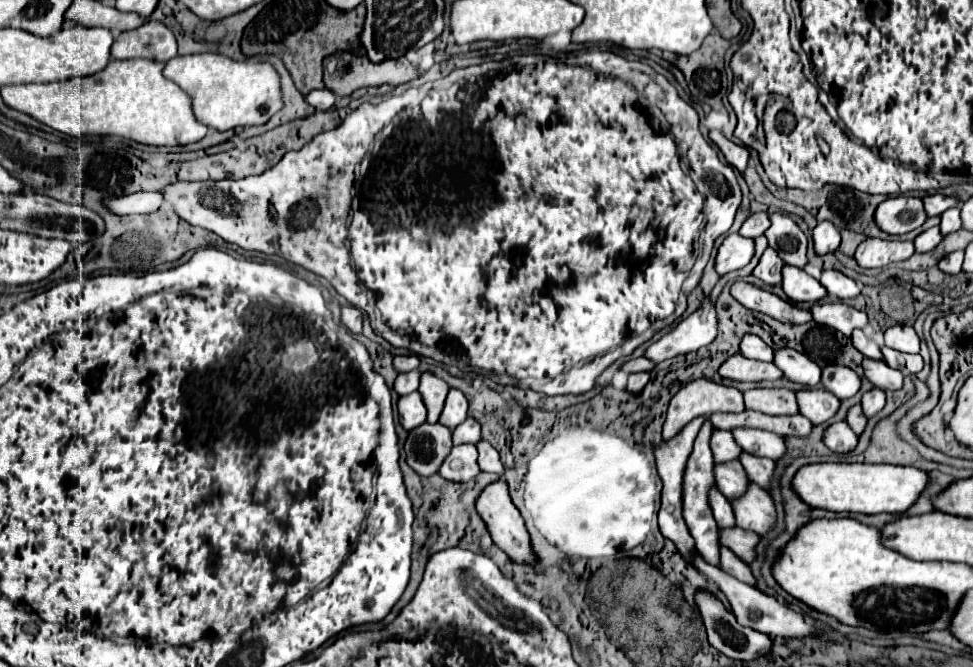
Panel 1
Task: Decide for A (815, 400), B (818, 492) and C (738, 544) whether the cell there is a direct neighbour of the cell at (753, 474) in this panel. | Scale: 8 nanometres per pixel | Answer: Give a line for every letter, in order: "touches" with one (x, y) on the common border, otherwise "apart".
A: apart
B: apart
C: apart

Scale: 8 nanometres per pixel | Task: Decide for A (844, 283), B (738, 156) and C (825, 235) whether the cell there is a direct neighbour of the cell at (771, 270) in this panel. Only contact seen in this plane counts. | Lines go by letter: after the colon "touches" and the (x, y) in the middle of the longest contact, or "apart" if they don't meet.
A: apart
B: apart
C: apart

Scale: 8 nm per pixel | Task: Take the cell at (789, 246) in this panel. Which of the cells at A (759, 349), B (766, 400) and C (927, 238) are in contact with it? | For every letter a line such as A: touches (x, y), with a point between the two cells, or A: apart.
A: apart
B: apart
C: apart

